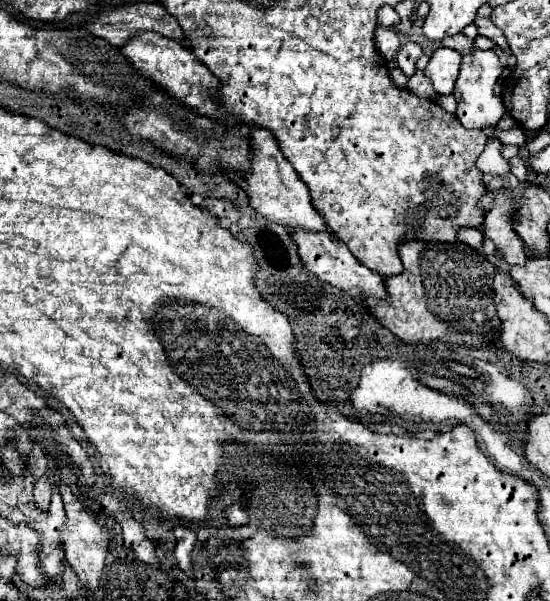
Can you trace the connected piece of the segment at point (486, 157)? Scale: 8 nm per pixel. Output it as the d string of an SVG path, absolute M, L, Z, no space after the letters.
M488 136L488 142L486 142L476 166L484 174L490 174L490 176L506 176L506 174L510 174L510 162L502 156L502 148L504 148L504 144L498 138Z

